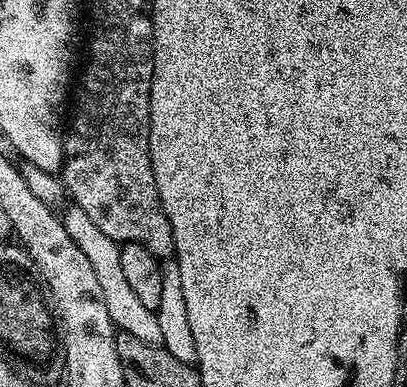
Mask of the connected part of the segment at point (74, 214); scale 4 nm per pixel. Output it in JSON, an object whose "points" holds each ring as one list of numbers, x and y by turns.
{"points":[[68,205,62,211,61,217,65,232,69,232,69,240,73,240,77,244,77,248,81,248,81,252,85,252,85,256,89,256,89,264,93,264,93,272,97,272,97,280,105,292,105,308,109,308,109,316,113,320,116,331,129,336,137,336,137,340,145,340,145,344,160,345,159,315,156,311,145,308,145,304,141,304,141,300,137,300,133,288,129,288,127,277,121,268,120,243,105,236,105,232,101,232,101,228,97,228,97,224,93,224,93,220,89,220,89,215,79,206]]}

